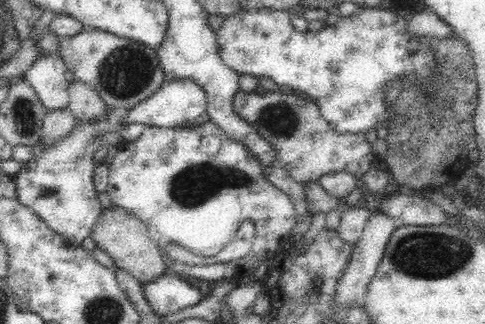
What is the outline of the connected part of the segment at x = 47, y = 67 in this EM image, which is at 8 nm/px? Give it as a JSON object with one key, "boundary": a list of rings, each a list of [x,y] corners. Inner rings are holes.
{"boundary":[[[46,27],[40,38],[34,41],[38,56],[24,73],[48,111],[68,108],[69,105],[70,82],[65,77],[68,69],[59,52],[59,45],[60,37]]]}

